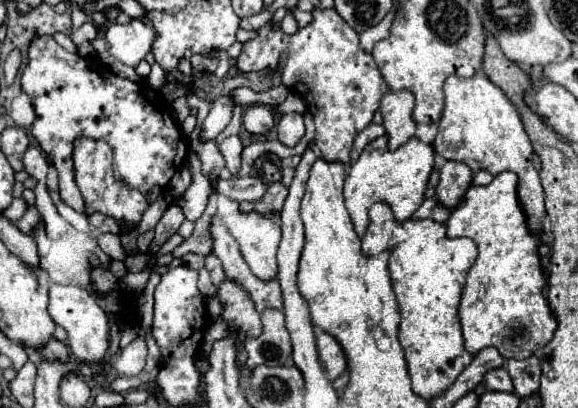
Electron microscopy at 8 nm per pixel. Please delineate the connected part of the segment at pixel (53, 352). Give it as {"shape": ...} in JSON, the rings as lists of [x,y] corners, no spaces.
{"shape":[[[52,337],[46,345],[42,345],[42,347],[38,349],[38,353],[40,353],[42,359],[60,359],[60,361],[68,361],[68,349],[66,349],[66,345],[64,345],[62,341],[54,339],[54,337]]]}

